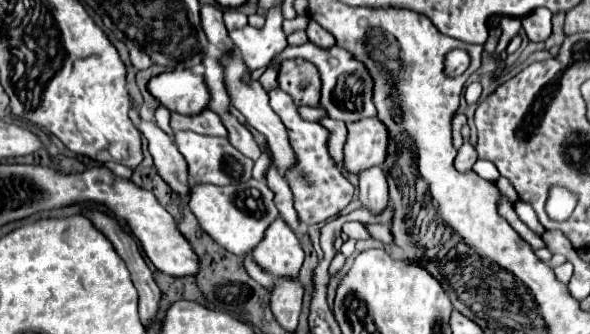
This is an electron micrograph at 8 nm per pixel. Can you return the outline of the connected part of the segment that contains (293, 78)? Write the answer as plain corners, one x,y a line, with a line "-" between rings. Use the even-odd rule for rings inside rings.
285,60
279,66
279,88
283,88
297,106
319,106
319,72
307,60

